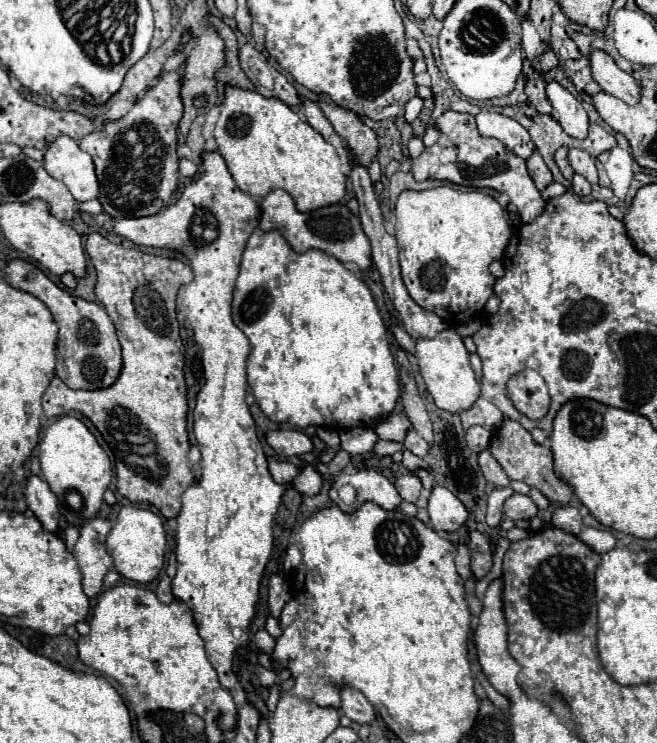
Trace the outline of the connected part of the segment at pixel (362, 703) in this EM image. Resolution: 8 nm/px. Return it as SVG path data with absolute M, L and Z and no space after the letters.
M342 687L340 699L342 699L342 713L350 717L354 723L370 725L376 719L374 707L368 703L368 699L360 691L352 687Z

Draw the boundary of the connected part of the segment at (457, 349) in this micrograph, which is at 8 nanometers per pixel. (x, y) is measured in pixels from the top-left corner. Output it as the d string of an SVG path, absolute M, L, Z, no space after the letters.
M444 329L432 339L418 339L416 341L416 357L420 363L420 375L424 377L426 389L434 397L434 403L448 411L448 413L460 413L464 409L470 409L472 403L480 395L480 383L474 377L474 371L470 369L468 351L462 343L462 337L454 329Z

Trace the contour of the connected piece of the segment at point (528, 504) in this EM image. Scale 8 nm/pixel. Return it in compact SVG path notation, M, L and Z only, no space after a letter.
M514 493L506 503L504 503L504 515L508 517L508 519L514 519L514 521L518 521L518 519L532 519L532 517L536 517L536 513L538 513L538 509L536 509L536 505L534 505L534 501L528 497L528 495L520 495L520 493Z

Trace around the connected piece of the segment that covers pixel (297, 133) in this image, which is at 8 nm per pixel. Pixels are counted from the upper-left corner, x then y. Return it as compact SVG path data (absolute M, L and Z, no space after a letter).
M228 87L214 137L236 185L252 197L284 189L294 197L296 209L308 213L338 203L346 193L346 175L336 149L276 97L266 99L256 91Z

